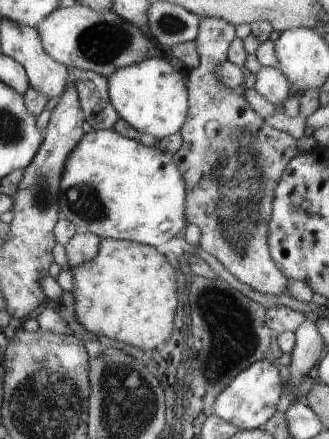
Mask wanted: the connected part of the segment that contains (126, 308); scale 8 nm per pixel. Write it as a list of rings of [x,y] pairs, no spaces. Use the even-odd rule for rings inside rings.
[[[102,237],[94,259],[70,268],[74,277],[72,295],[75,300],[74,315],[78,323],[92,335],[107,342],[128,343],[138,349],[154,349],[174,331],[174,317],[178,307],[176,271],[166,255],[149,245],[126,240]]]

